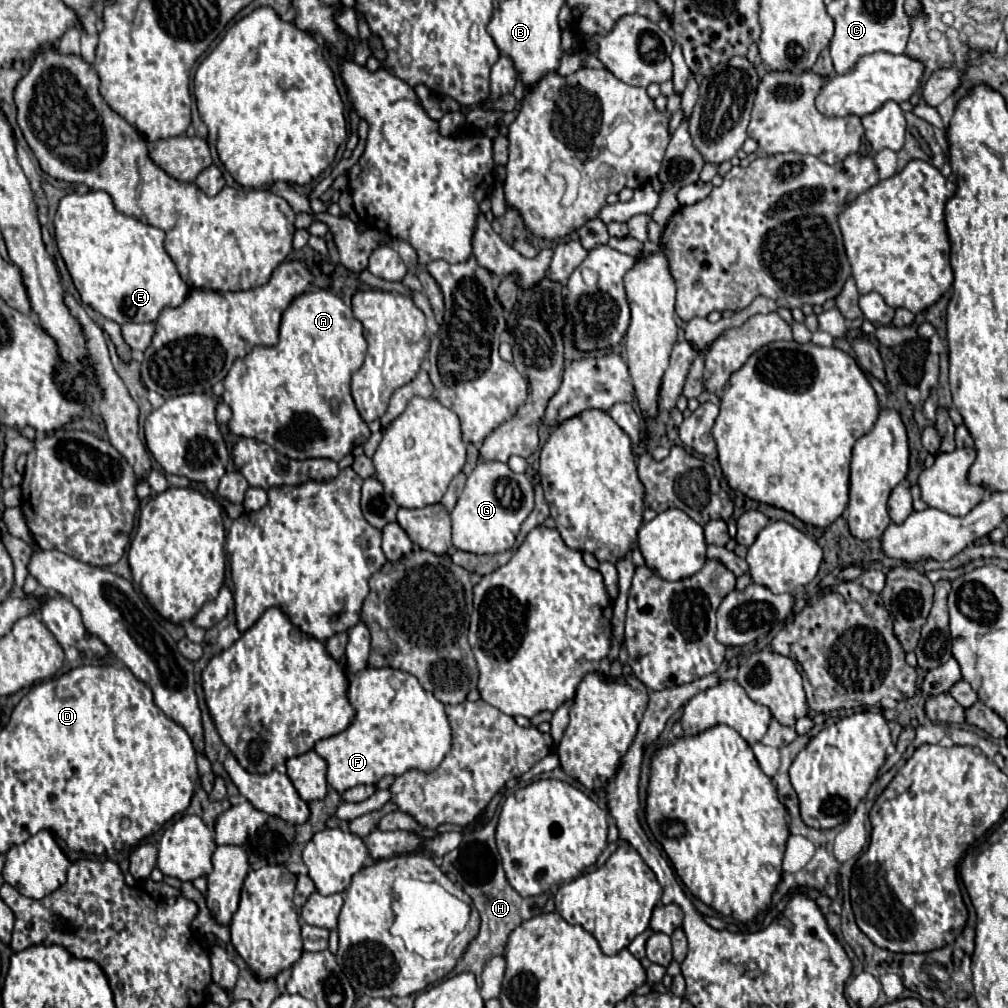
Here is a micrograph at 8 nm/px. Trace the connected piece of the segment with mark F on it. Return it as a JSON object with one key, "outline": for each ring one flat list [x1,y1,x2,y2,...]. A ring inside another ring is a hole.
{"outline":[[366,668,350,676,348,698,352,706,356,708,356,720,344,732,330,736,326,740,320,740,314,746,314,750,328,764,326,780,336,792,344,794,346,790,360,784,376,784,380,778,388,774,400,776,412,768,418,768,424,772,434,770,450,752,452,734,450,734,448,718,444,714,444,704,438,702,432,692,426,692,420,686,416,676,402,670,394,670,394,668]]}

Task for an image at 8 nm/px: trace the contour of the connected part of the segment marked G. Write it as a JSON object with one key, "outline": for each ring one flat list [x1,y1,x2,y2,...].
{"outline":[[480,462,466,480,452,516,452,544,472,554,496,554,514,546,516,534,534,508,534,490,526,474,516,474,502,462]]}

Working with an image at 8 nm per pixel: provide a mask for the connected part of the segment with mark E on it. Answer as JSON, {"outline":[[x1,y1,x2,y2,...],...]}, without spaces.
{"outline":[[106,192,68,194,60,200,56,216,56,242,82,304,108,320,154,322,162,308,176,308,188,296,172,258,164,250,164,230,144,224,114,208]]}

